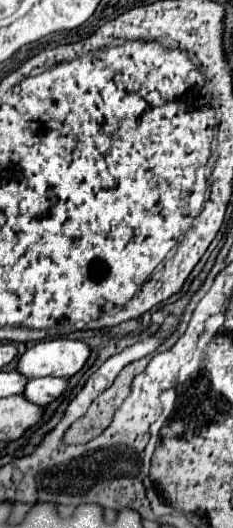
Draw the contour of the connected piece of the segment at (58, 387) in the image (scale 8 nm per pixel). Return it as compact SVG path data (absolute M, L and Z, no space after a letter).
M56 377L30 379L22 391L22 397L34 405L48 405L50 401L60 397L64 389L66 389L66 379L56 379Z

